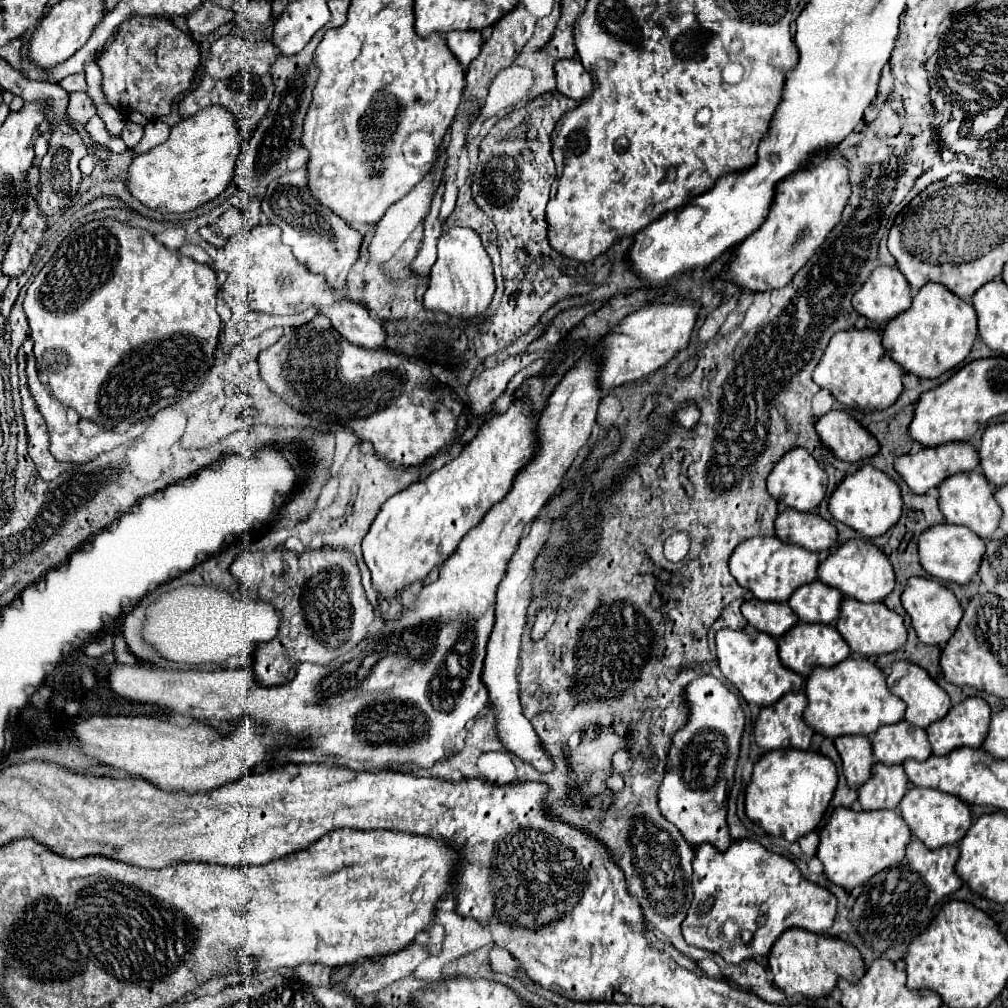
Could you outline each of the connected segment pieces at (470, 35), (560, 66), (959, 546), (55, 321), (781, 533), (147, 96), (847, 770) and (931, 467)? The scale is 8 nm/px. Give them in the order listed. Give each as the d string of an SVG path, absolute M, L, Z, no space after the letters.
M451 31L445 35L447 45L461 65L469 65L481 51L483 35L481 31Z
M561 59L555 63L555 75L557 75L557 89L565 97L571 97L575 101L583 101L593 91L593 79L585 71L579 59Z
M941 523L925 529L923 535L919 535L919 563L933 579L939 581L969 583L973 573L977 573L979 569L979 561L983 553L985 553L985 541L961 525Z
M117 219L89 221L81 227L77 227L71 235L67 235L61 241L61 245L57 247L53 257L43 265L43 269L39 271L39 275L27 289L23 307L25 307L25 315L29 319L31 339L35 343L33 353L35 353L39 371L49 377L49 387L51 387L53 395L63 405L73 407L83 419L95 421L97 425L103 425L107 429L113 429L119 423L135 423L135 421L149 419L159 409L169 407L169 405L185 399L189 393L193 393L201 385L205 373L211 369L213 351L217 347L217 335L221 331L221 319L217 315L217 305L215 305L217 291L219 291L219 287L217 287L211 265L201 265L201 263L193 261L191 257L181 255L179 251L169 251L145 229L125 225Z
M785 509L775 519L775 537L809 551L823 551L835 545L837 529L817 513Z
M135 15L117 27L111 43L107 43L99 55L97 65L103 75L107 101L119 111L139 111L151 121L167 115L173 99L189 89L199 65L199 45L167 17Z
M863 735L837 737L835 747L843 761L843 775L847 779L847 785L853 789L859 789L869 779L871 767L875 761L871 755L869 737L863 737Z
M947 443L947 445L939 445L939 447L923 447L917 453L907 453L901 455L895 461L895 471L901 475L901 479L907 483L907 487L911 491L915 491L917 495L925 493L931 487L937 487L943 479L955 475L955 473L963 473L963 471L973 471L977 467L979 459L977 459L977 451L969 445L969 443Z

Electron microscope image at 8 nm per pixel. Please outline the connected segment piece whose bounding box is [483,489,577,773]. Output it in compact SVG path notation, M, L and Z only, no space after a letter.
M569 489L563 491L561 495L557 495L545 517L539 517L533 521L531 529L527 531L527 535L523 535L517 551L513 553L509 567L507 567L507 575L503 577L503 581L497 587L497 605L495 605L495 625L493 625L493 633L489 637L487 643L487 657L485 657L485 665L483 665L483 685L487 687L489 693L489 705L495 717L495 731L497 731L497 739L501 741L501 745L513 753L515 757L519 757L523 763L531 765L537 771L551 771L555 769L553 757L545 751L539 735L535 733L533 725L525 719L525 715L521 713L521 703L519 703L519 681L517 681L517 667L519 667L519 645L521 645L521 635L523 635L523 625L525 625L525 615L527 615L527 607L531 603L531 575L533 575L533 561L541 549L541 545L545 543L549 529L551 529L551 521L557 519L565 507L569 507L573 501L577 499L577 489Z

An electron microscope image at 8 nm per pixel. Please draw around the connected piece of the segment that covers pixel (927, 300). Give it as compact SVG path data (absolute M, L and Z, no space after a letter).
M927 283L913 297L907 311L891 319L883 331L883 347L895 363L917 377L935 379L941 373L957 367L969 355L977 337L977 315L973 305L951 295L939 283Z

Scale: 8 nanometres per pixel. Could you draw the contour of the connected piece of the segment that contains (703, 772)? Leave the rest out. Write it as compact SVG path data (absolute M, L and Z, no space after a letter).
M711 675L697 677L687 685L685 705L687 723L671 735L665 775L659 787L659 809L663 817L681 831L689 845L699 847L701 843L711 843L723 853L731 845L725 821L727 779L733 779L745 715L739 699Z

